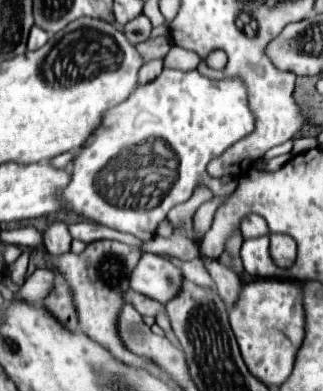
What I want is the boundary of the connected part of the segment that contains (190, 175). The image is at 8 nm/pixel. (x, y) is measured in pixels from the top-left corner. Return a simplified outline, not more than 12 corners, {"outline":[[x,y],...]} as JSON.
{"outline":[[163,72],[105,112],[65,202],[151,240],[255,130],[241,78]]}

